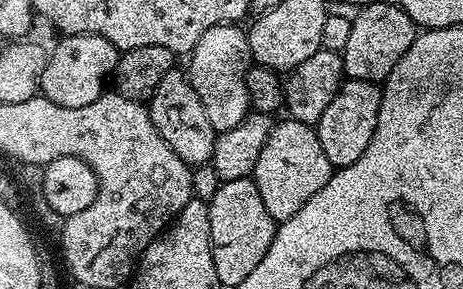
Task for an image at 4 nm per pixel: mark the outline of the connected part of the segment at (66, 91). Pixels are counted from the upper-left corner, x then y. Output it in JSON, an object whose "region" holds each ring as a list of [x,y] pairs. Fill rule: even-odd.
{"region":[[[72,33],[60,36],[50,50],[47,67],[39,84],[42,96],[61,107],[74,109],[93,103],[93,99],[103,94],[114,78],[120,56],[121,51],[113,47],[109,39],[101,39],[101,35]]]}

